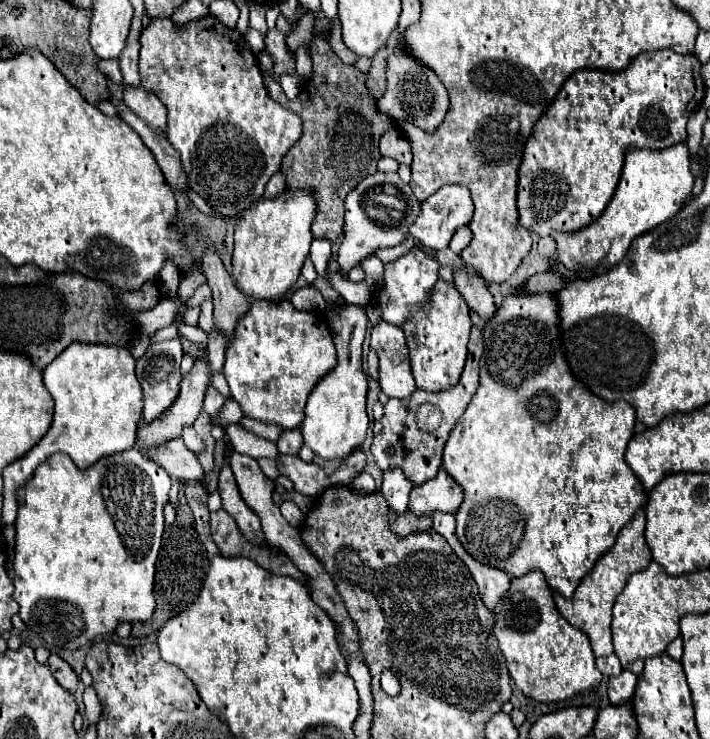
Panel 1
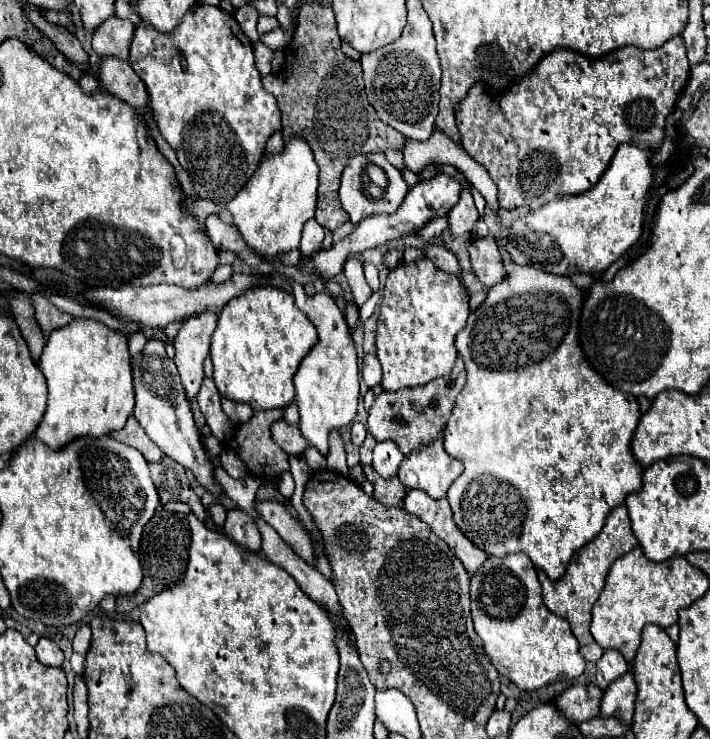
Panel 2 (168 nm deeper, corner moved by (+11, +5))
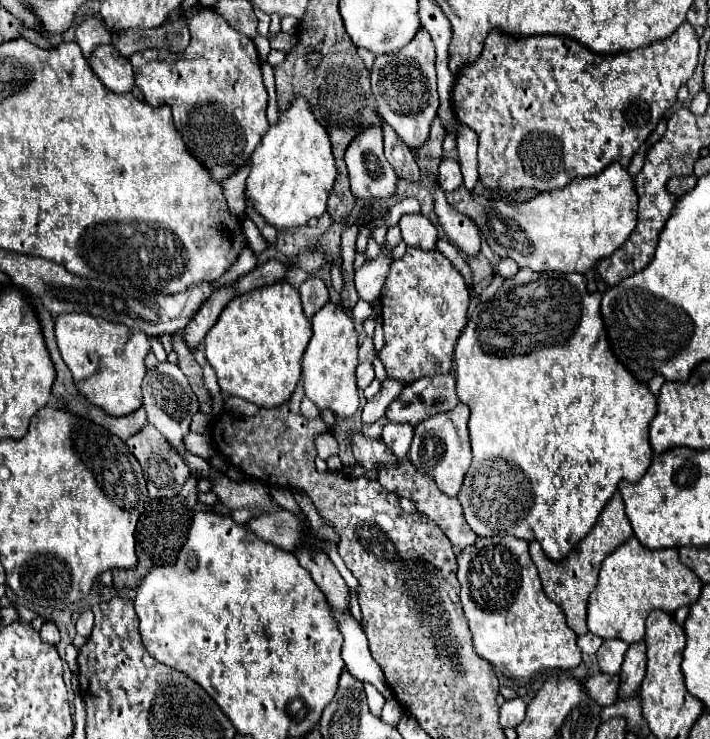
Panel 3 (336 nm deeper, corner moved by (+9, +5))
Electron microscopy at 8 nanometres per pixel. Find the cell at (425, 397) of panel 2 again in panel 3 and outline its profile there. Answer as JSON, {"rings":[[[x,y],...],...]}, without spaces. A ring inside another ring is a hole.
{"rings":[[[446,373],[406,385],[402,393],[388,405],[384,419],[390,423],[408,423],[416,427],[430,415],[452,411],[456,405],[456,377]]]}

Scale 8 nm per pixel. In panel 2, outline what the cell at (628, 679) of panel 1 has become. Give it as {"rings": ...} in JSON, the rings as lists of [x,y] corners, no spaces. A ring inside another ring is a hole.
{"rings":[[[608,649],[604,651],[600,663],[596,663],[596,679],[600,689],[606,689],[614,679],[622,677],[628,671],[628,663],[626,659],[620,655],[620,651],[616,649]]]}

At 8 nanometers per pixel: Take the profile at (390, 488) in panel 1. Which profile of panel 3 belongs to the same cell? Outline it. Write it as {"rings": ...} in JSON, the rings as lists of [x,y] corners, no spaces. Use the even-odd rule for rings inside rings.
{"rings":[[[386,423],[382,431],[382,441],[384,445],[396,455],[398,461],[406,459],[412,443],[412,427],[406,427],[406,423]]]}

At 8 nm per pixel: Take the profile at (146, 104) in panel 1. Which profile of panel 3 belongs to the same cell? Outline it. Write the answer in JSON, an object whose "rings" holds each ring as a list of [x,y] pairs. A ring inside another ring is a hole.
{"rings":[[[100,45],[90,57],[90,67],[98,79],[114,93],[130,93],[136,87],[134,67],[112,45]]]}

